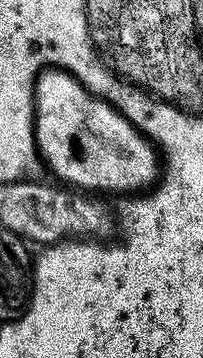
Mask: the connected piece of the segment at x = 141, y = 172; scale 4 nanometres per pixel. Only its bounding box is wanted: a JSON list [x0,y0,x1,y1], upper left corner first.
[34,67,162,195]

